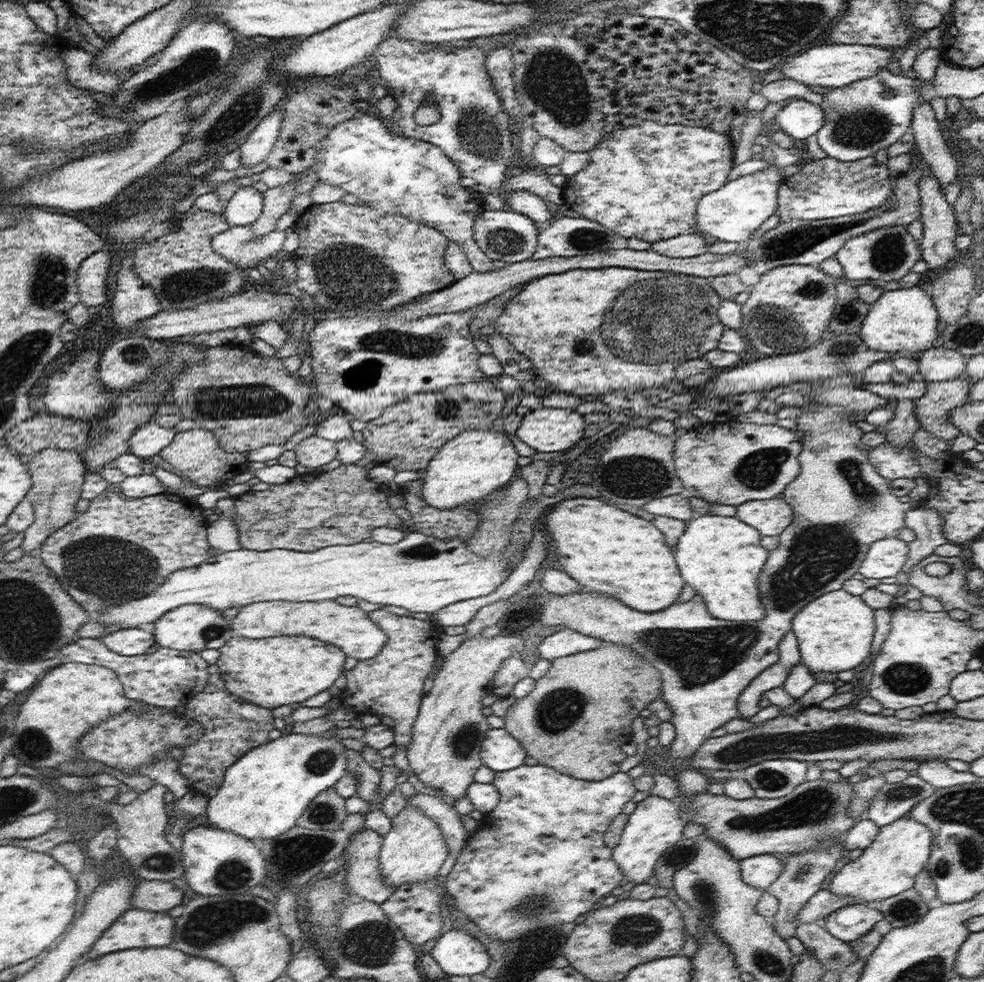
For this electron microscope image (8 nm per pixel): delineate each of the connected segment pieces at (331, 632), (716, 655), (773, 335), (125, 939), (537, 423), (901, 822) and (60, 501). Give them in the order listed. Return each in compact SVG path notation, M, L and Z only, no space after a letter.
M336 599L302 602L288 602L282 600L253 602L243 606L236 617L230 622L234 634L246 638L268 638L272 636L309 636L310 638L317 638L322 642L333 644L340 650L343 650L346 656L352 656L357 660L366 660L374 658L378 651L384 646L387 641L386 633L375 623L371 621L369 615L356 606L346 606L340 604Z
M852 373L825 379L817 390L807 393L808 408L796 419L795 432L803 435L803 438L800 438L800 474L783 490L783 499L792 507L794 520L779 535L778 546L768 552L768 558L759 574L760 602L765 608L765 617L762 620L746 621L743 625L738 621L718 622L718 618L706 612L702 596L694 596L688 602L676 602L668 610L658 612L634 610L606 594L602 596L578 591L559 595L540 589L531 596L541 606L539 622L543 626L562 624L580 634L593 636L601 642L623 644L660 673L660 697L672 709L672 718L669 721L675 728L675 737L671 744L674 760L690 760L716 728L739 716L738 698L754 677L778 662L779 642L787 632L792 631L790 622L796 616L796 612L802 610L814 598L842 589L843 582L859 572L859 566L873 542L895 536L905 527L905 514L914 506L913 503L898 500L898 497L892 494L891 481L871 466L868 453L858 448L865 433L856 426L856 422L852 422L852 415L870 413L878 406L884 407L888 402L882 396L876 396L874 392L861 390L862 382L862 376Z
M813 265L778 266L761 274L760 281L749 290L750 297L741 305L742 332L746 330L746 341L765 356L792 355L819 342L829 328L837 301L836 280Z
M143 908L125 910L115 922L94 942L86 958L96 958L126 948L168 946L174 936L175 918L167 912L150 912Z
M541 407L523 416L516 434L538 453L566 452L585 439L586 426L575 410Z
M908 814L880 827L879 833L854 862L848 862L832 878L830 893L852 897L856 903L877 904L886 898L912 889L917 875L927 867L932 846L932 831Z
M48 448L34 454L28 468L34 482L28 492L28 498L34 507L35 518L33 524L23 533L25 537L21 547L25 554L40 548L50 534L75 520L76 502L80 497L87 473L85 462L76 452L58 450L58 448Z

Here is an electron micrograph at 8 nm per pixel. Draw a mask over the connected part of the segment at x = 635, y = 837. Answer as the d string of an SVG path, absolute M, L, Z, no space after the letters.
M649 795L637 802L634 812L629 814L621 839L613 848L613 859L618 863L624 877L632 884L646 883L654 875L655 864L660 855L683 837L682 831L687 821L681 817L679 807L675 800Z

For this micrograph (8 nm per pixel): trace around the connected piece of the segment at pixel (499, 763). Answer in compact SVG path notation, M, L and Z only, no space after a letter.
M490 728L482 742L480 756L482 765L504 772L522 766L527 752L505 728Z

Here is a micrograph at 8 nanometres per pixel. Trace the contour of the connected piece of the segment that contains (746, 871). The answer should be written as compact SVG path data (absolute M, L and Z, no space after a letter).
M766 853L742 859L739 862L744 883L767 891L778 879L784 868L784 859L777 854Z

